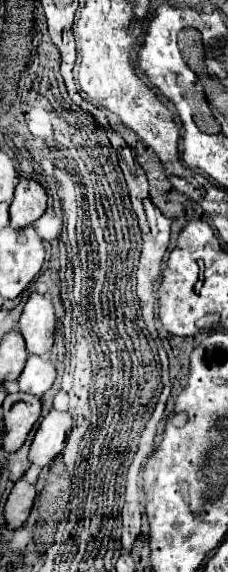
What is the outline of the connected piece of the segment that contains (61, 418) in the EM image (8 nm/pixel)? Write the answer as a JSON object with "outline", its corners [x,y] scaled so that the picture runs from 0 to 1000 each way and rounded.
{"outline":[[[224,717],[154,755],[127,787],[127,804],[180,818],[206,815],[285,783],[285,769],[294,759],[311,755],[311,745],[320,745],[320,731],[303,720]]]}

